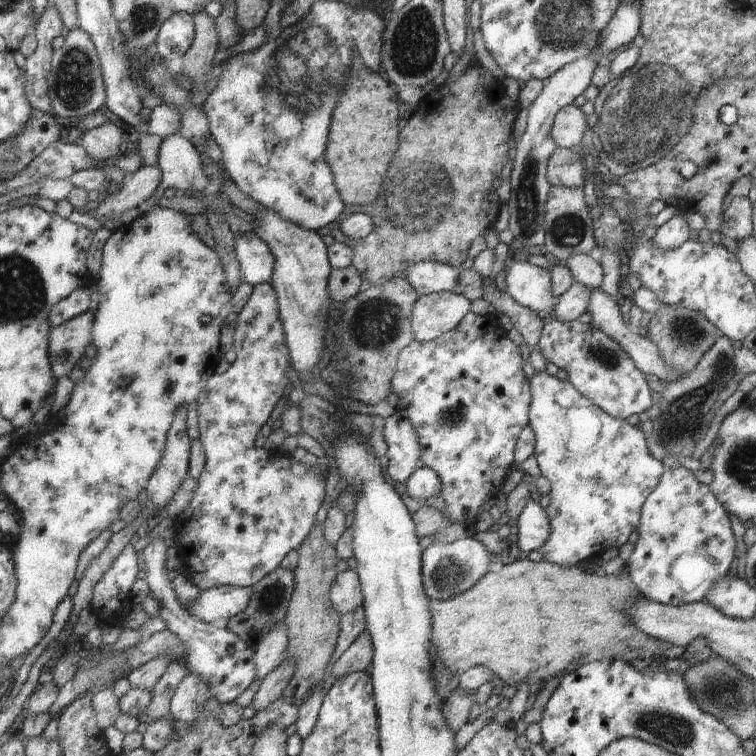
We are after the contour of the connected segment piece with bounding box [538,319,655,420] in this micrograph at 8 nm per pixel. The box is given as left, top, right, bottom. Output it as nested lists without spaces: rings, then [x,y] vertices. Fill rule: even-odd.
[[[555,319],[544,327],[539,348],[546,361],[553,363],[557,369],[567,373],[568,382],[584,396],[585,399],[593,402],[606,414],[619,419],[625,419],[631,414],[643,414],[644,410],[651,407],[651,401],[655,397],[648,388],[643,374],[637,370],[629,356],[605,334],[597,328],[592,327],[585,319],[561,323]]]

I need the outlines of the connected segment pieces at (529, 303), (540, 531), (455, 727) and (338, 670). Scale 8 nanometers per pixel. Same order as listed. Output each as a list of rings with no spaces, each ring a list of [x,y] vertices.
[[[527,261],[517,262],[508,268],[505,266],[505,269],[506,292],[513,300],[522,306],[535,310],[541,316],[545,313],[552,317],[554,316],[552,313],[556,299],[552,294],[552,277],[549,274],[549,269],[538,268],[537,266],[533,266],[533,264],[529,264]]]
[[[530,500],[523,513],[517,518],[518,545],[520,551],[538,551],[545,545],[552,532],[546,510],[535,500]]]
[[[457,687],[451,692],[443,704],[444,716],[447,719],[448,728],[457,734],[469,722],[469,714],[475,706],[476,700],[472,692]]]
[[[364,633],[344,654],[332,665],[330,675],[336,681],[354,673],[367,670],[367,666],[374,660],[374,647],[369,633]]]

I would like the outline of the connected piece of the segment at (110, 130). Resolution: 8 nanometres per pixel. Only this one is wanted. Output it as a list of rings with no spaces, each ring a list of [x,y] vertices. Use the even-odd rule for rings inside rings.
[[[109,116],[109,120],[101,126],[92,130],[85,129],[78,143],[99,163],[106,160],[110,162],[120,156],[123,132],[117,124],[113,124]]]

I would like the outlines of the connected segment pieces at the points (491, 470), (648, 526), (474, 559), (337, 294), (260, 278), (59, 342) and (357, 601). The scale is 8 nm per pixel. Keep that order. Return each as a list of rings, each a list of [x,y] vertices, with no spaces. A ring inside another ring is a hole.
[[[470,311],[454,330],[443,334],[443,336],[437,338],[435,341],[414,341],[410,346],[407,346],[400,355],[392,383],[394,394],[398,397],[401,408],[397,412],[411,422],[415,433],[420,439],[421,459],[424,467],[431,468],[441,480],[441,497],[447,505],[444,516],[450,519],[451,523],[455,525],[463,523],[467,528],[475,526],[475,519],[479,516],[479,512],[481,512],[481,508],[485,504],[501,501],[501,488],[505,486],[505,477],[509,474],[511,466],[514,464],[519,436],[527,426],[530,426],[530,410],[532,404],[530,380],[527,380],[527,376],[523,374],[523,356],[519,352],[519,346],[515,346],[505,333],[506,331],[498,321],[497,314],[479,315],[474,311]]]
[[[678,464],[671,469],[665,469],[640,507],[640,518],[636,527],[639,537],[625,563],[626,576],[634,590],[645,599],[671,607],[702,602],[712,587],[728,574],[736,552],[727,515],[725,508],[713,497],[708,486],[699,484],[691,471]]]
[[[465,538],[451,544],[433,542],[423,553],[423,578],[426,594],[433,598],[452,598],[477,585],[489,573],[489,552],[485,544]]]
[[[352,265],[345,269],[333,269],[328,279],[328,290],[332,301],[343,302],[344,305],[361,293],[363,276]]]
[[[255,232],[239,234],[234,250],[244,281],[255,287],[271,282],[276,261],[269,246]]]
[[[87,312],[62,326],[53,327],[51,330],[51,334],[49,336],[49,359],[51,360],[52,372],[56,379],[61,378],[62,376],[69,376],[71,374],[71,370],[78,367],[84,367],[87,360],[85,357],[85,350],[87,350],[87,346],[92,343],[92,330],[95,328],[95,313]]]
[[[348,569],[338,574],[331,588],[331,602],[332,608],[341,616],[363,607],[364,597],[356,571]]]

